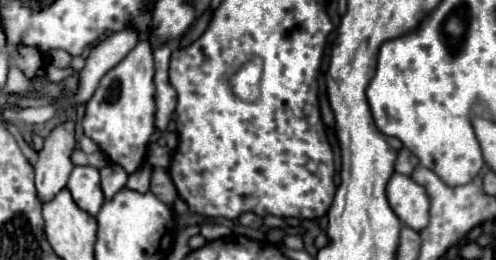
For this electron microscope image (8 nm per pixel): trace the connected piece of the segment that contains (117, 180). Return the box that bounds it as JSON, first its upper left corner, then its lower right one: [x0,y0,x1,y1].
[100,163,126,201]

